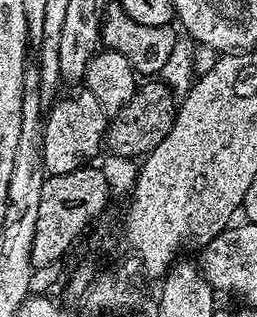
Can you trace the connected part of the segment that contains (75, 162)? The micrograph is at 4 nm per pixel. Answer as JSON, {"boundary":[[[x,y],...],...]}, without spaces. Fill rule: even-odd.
{"boundary":[[[80,89],[77,95],[72,95],[69,99],[57,98],[47,108],[42,119],[38,159],[43,166],[45,176],[74,173],[74,169],[89,166],[95,160],[92,158],[99,153],[100,147],[102,151],[105,146],[109,122],[110,116],[107,111],[102,109],[102,105],[98,105],[98,97],[94,97],[94,93],[90,93],[86,89]]]}

